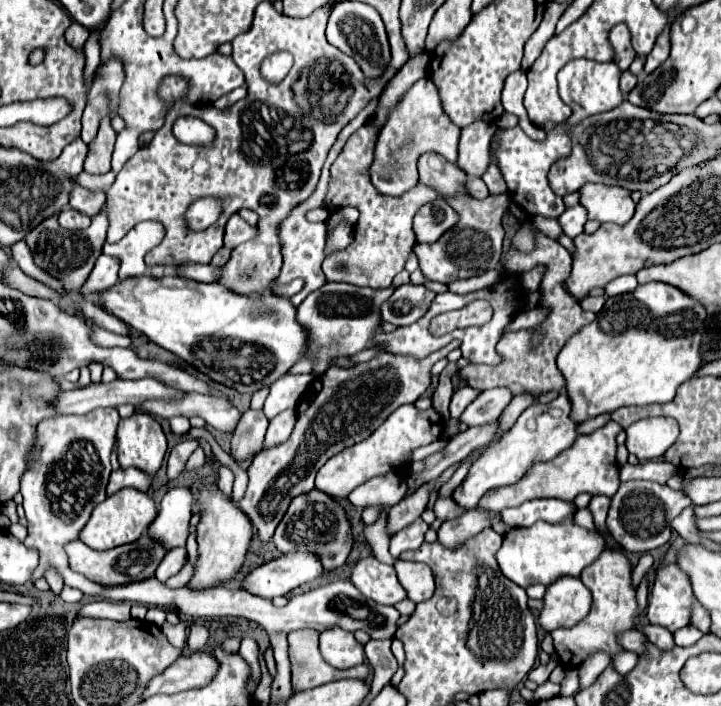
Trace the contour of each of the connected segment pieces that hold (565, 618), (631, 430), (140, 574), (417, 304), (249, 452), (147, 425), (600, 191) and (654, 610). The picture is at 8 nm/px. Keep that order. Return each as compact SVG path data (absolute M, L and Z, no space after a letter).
M563 576L563 580L547 588L543 602L539 624L543 630L553 632L557 628L571 628L589 614L591 592L579 578Z
M643 418L627 428L627 450L641 462L661 458L677 440L679 426L673 418Z
M147 532L139 540L119 546L119 548L113 548L113 550L107 550L107 552L97 552L93 548L89 548L87 544L83 544L81 540L67 544L71 568L101 586L119 586L119 584L139 582L139 580L147 580L147 578L155 576L155 570L167 552L169 550L159 540L151 538Z
M403 284L383 302L381 318L395 326L409 326L429 310L433 298L435 292L427 290L425 286Z
M247 410L243 414L243 420L239 422L239 428L233 432L233 440L231 440L231 458L235 458L237 462L245 462L251 460L255 454L261 452L263 448L263 438L267 432L267 416L259 410Z
M135 412L123 418L117 428L117 458L121 468L135 466L151 476L163 464L167 438L155 418L145 412Z
M583 184L579 188L579 204L587 210L589 220L599 220L599 222L615 222L615 224L625 224L627 220L633 218L635 212L635 202L631 200L631 192L619 186L605 186L605 184Z
M677 564L661 566L655 576L655 586L647 606L647 618L651 624L659 624L675 632L689 624L689 612L693 604L693 590L689 578Z

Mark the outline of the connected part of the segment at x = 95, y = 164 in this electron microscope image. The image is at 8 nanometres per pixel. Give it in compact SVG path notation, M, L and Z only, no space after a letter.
M103 116L97 138L89 144L89 154L85 158L85 172L89 174L105 174L111 170L111 154L117 132L109 126L109 116Z

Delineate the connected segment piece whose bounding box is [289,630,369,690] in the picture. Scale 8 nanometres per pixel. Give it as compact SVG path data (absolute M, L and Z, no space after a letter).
M293 630L289 632L289 658L293 670L293 686L299 690L317 688L321 684L339 678L359 678L365 680L369 674L367 664L359 664L347 670L331 668L319 652L319 632L315 630Z

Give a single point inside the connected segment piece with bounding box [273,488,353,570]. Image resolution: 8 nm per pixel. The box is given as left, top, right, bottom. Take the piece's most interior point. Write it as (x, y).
(307, 526)

